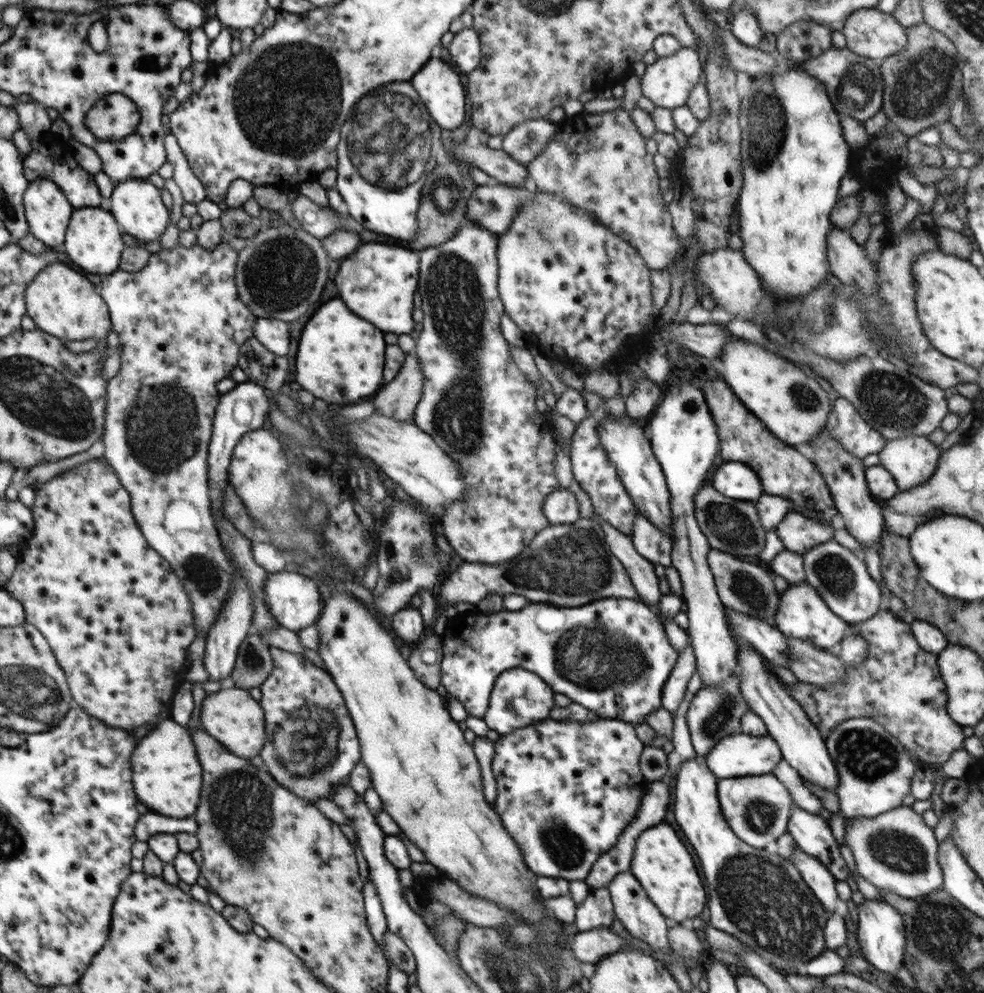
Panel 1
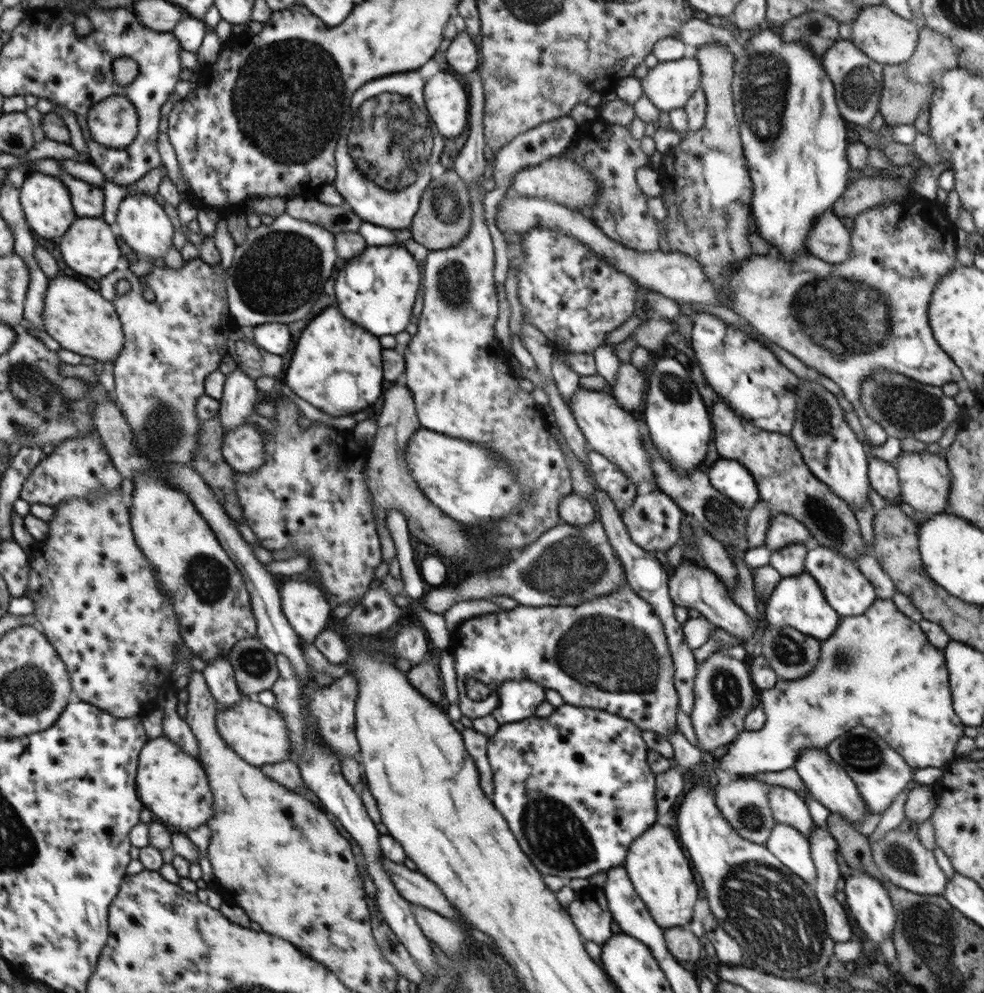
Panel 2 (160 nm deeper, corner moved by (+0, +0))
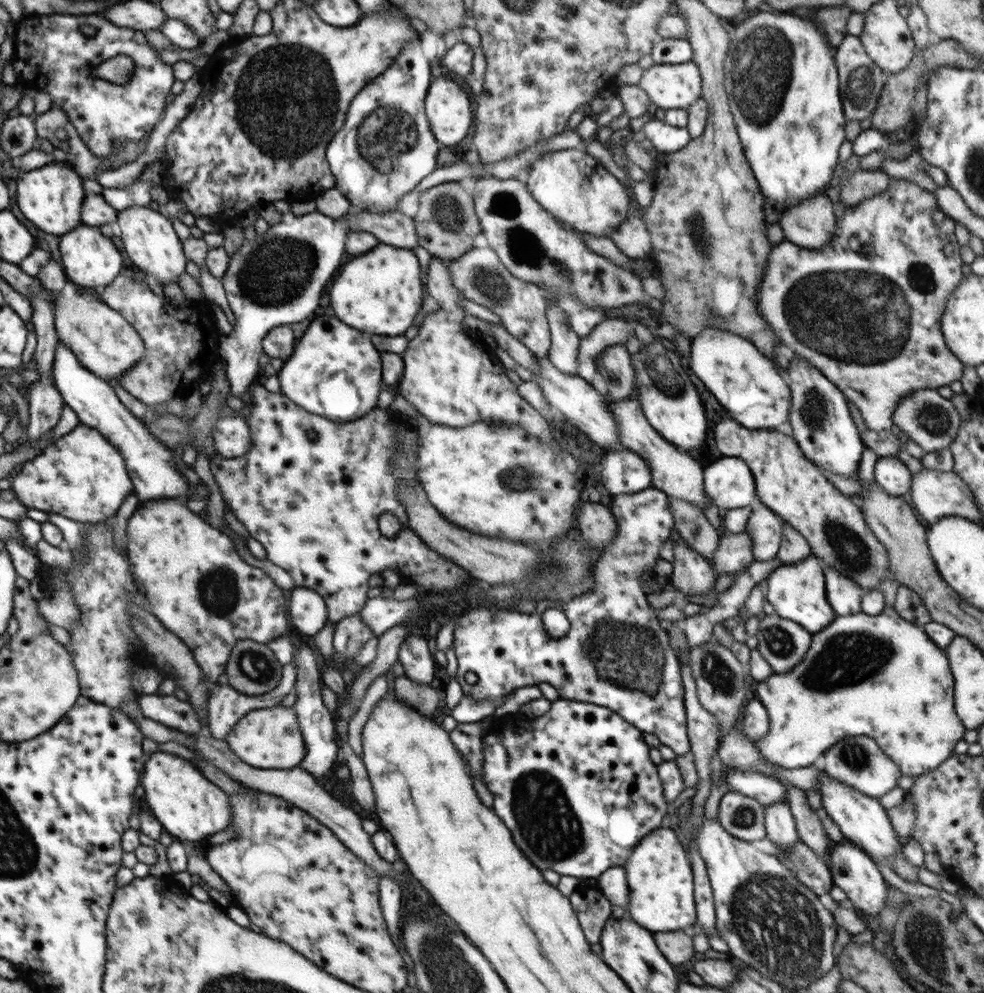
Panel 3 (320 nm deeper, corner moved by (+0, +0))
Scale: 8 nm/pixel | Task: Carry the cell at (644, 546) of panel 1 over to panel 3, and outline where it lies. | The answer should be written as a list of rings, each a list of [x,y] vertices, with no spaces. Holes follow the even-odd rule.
[[[650,486],[634,494],[612,497],[610,507],[617,522],[617,537],[596,562],[595,589],[560,602],[558,606],[570,621],[568,634],[552,637],[546,632],[543,614],[547,608],[554,607],[547,599],[540,601],[532,613],[497,608],[472,609],[454,623],[452,646],[458,660],[455,679],[464,695],[491,701],[512,694],[514,689],[548,682],[556,688],[560,699],[605,706],[638,731],[655,735],[660,743],[674,750],[677,756],[686,755],[691,745],[687,736],[681,664],[670,647],[665,624],[656,617],[658,610],[650,606],[640,583],[643,572],[660,560],[663,543],[670,539],[675,529],[669,497],[663,490]]]

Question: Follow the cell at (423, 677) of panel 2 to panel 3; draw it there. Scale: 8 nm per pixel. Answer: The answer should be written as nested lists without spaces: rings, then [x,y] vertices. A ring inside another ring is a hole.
[[[407,676],[396,677],[393,694],[401,698],[402,702],[413,706],[421,714],[431,716],[438,708],[438,691],[430,684],[418,684]]]

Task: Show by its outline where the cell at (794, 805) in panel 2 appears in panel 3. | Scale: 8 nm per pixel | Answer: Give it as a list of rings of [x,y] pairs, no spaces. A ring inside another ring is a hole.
[[[736,770],[724,779],[727,780],[729,791],[754,798],[763,807],[770,804],[790,804],[786,799],[786,786],[774,777]]]

